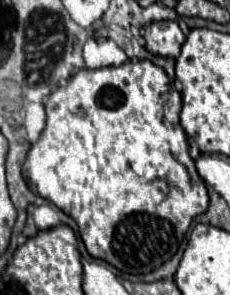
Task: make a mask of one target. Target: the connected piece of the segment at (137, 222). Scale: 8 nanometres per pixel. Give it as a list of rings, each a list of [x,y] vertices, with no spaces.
[[[128,61],[120,67],[82,69],[74,77],[70,77],[64,87],[58,87],[46,101],[46,129],[42,131],[38,143],[32,145],[28,157],[22,165],[24,181],[28,183],[28,187],[36,195],[48,199],[50,203],[54,203],[58,209],[62,209],[66,215],[70,215],[76,221],[80,237],[82,237],[88,253],[94,259],[104,259],[110,265],[114,265],[118,271],[144,275],[144,273],[158,269],[162,263],[166,263],[178,251],[178,245],[182,243],[192,219],[208,209],[206,185],[200,179],[196,165],[188,153],[188,137],[178,121],[180,109],[182,109],[182,95],[176,91],[176,87],[174,87],[172,79],[166,75],[166,71],[150,61]]]

